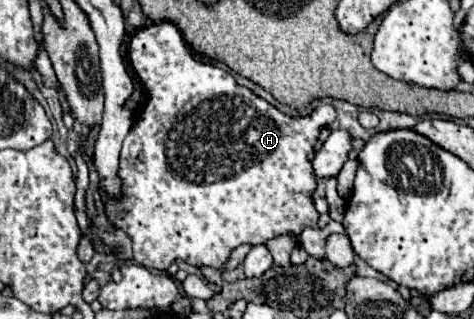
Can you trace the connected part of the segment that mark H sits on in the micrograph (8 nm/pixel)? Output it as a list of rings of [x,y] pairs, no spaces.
[[[167,21],[149,25],[149,27],[141,27],[133,35],[133,39],[129,41],[129,61],[131,61],[135,73],[139,75],[139,79],[143,81],[143,85],[149,93],[149,99],[147,99],[145,107],[141,109],[141,113],[135,117],[131,131],[127,133],[127,137],[123,141],[121,155],[119,155],[117,177],[121,179],[121,197],[115,199],[115,197],[109,197],[101,191],[101,199],[103,199],[105,215],[107,215],[109,223],[117,229],[123,229],[133,239],[133,259],[137,263],[141,263],[143,267],[151,267],[151,269],[167,269],[175,259],[183,259],[185,263],[195,265],[195,267],[213,267],[213,269],[221,271],[225,261],[229,259],[231,251],[243,243],[261,245],[267,239],[289,233],[289,231],[295,233],[295,237],[299,239],[303,227],[307,227],[307,225],[317,227],[319,213],[317,213],[313,199],[311,199],[311,193],[315,191],[317,179],[315,179],[313,169],[311,169],[311,159],[315,155],[313,147],[315,147],[315,141],[319,137],[321,127],[335,121],[335,109],[331,105],[317,107],[309,117],[297,117],[297,119],[287,117],[285,113],[281,113],[277,107],[273,107],[265,99],[257,97],[247,87],[237,85],[237,81],[227,71],[223,71],[211,63],[195,61],[181,31],[173,23],[167,23]]]

